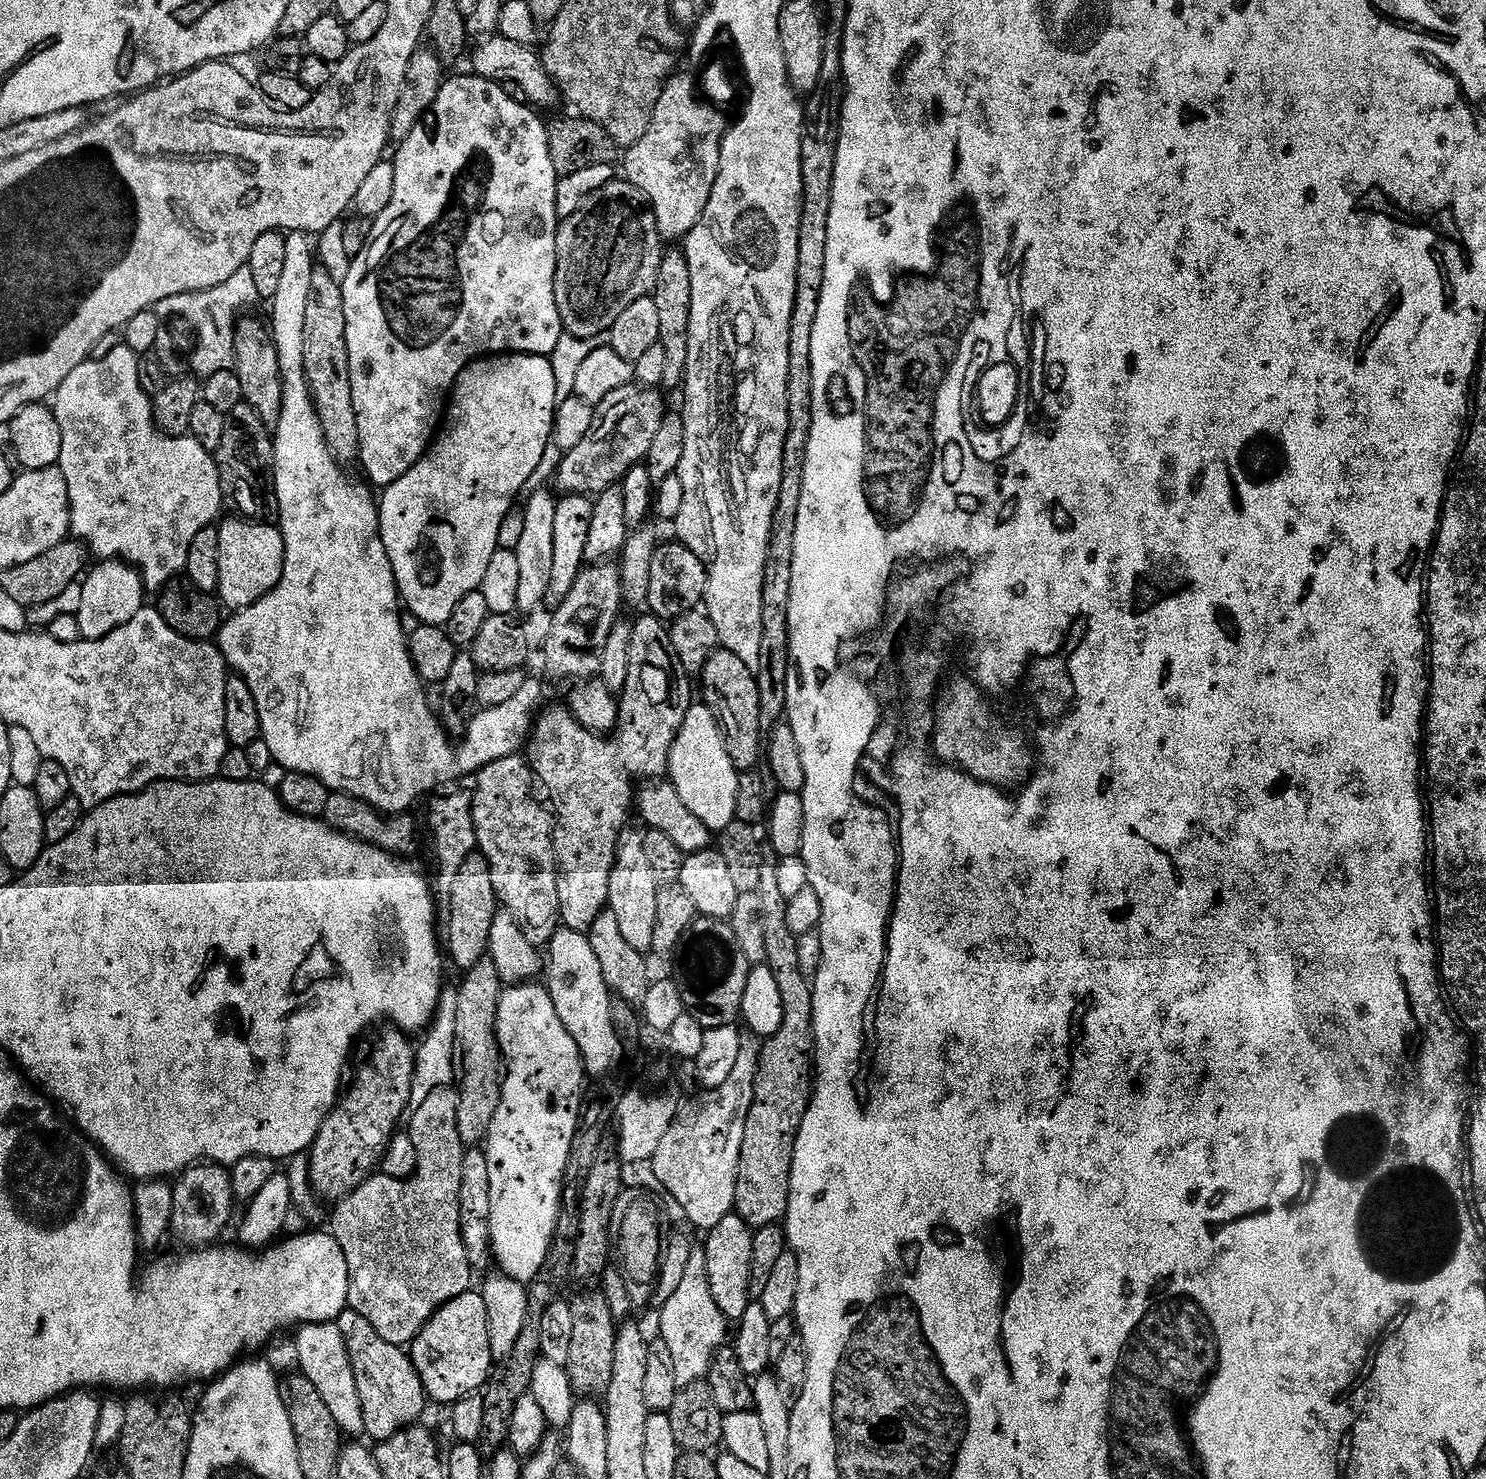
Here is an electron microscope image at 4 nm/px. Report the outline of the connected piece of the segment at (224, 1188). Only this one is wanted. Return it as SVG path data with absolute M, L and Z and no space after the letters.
M201 1162L184 1169L174 1184L174 1214L172 1228L188 1246L212 1246L224 1232L224 1227L232 1220L232 1174L227 1167L216 1162Z

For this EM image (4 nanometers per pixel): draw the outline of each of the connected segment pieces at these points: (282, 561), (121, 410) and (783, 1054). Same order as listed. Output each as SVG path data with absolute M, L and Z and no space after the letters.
M252 518L225 519L226 546L220 550L220 586L218 596L224 599L228 610L249 608L266 594L270 594L284 577L288 562L288 542L285 533L272 522L257 522Z
M121 346L116 350L110 351L106 358L97 361L88 359L82 366L78 366L70 373L70 378L62 382L62 386L54 393L54 411L60 429L62 430L62 454L60 455L59 469L64 473L68 483L68 493L72 503L72 531L73 537L79 538L90 549L93 557L101 561L115 560L121 558L134 566L138 566L142 573L147 587L155 590L163 589L165 586L173 583L176 576L185 571L190 558L190 546L194 546L194 538L202 534L204 528L213 527L221 519L220 507L226 504L226 489L220 482L220 470L218 460L209 449L203 444L197 442L195 436L183 434L184 436L163 436L156 432L156 420L152 417L153 397L144 392L142 384L139 381L139 366L141 357L133 352L127 346Z
M792 972L776 977L784 998L784 1024L763 1041L764 1049L761 1047L758 1052L756 1096L748 1111L744 1155L740 1161L741 1181L736 1189L735 1211L756 1230L779 1225L788 1215L792 1203L796 1135L800 1133L814 1091L814 1020L806 1020L802 992Z

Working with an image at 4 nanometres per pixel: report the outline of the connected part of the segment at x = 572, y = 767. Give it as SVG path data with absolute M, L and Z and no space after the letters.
M640 655L638 658L638 667L634 669L631 673L630 679L628 681L628 687L624 689L622 693L622 712L624 712L628 716L632 716L628 721L621 723L611 734L602 735L599 733L591 732L587 728L584 727L583 724L580 723L579 720L576 719L575 716L572 715L571 711L567 707L564 708L548 708L545 707L543 709L542 715L539 717L538 723L535 725L534 731L530 736L530 748L532 744L532 756L530 755L530 763L533 769L538 770L538 776L545 780L548 783L548 788L550 791L556 795L556 804L560 807L560 820L558 816L558 832L559 832L559 840L558 840L558 872L559 872L559 880L558 880L558 912L561 912L564 915L563 923L567 925L567 927L575 928L577 930L588 930L591 929L593 922L595 922L600 913L605 911L609 907L610 904L610 889L612 887L612 874L615 868L615 857L616 851L618 848L618 834L622 830L622 826L625 824L628 818L628 812L630 810L630 804L632 808L632 801L634 798L633 791L630 792L629 788L624 785L624 777L628 775L630 776L644 776L648 778L655 777L655 772L660 768L660 760L656 756L664 756L667 757L669 755L670 749L673 747L674 740L671 735L663 736L664 732L664 720L659 716L658 713L655 712L656 704L652 700L680 700L684 695L688 692L688 679L690 679L690 673L687 668L685 668L684 663L681 662L679 658L673 659L672 664L672 680L668 680L668 676L663 672L660 668L651 668L648 665L648 656Z

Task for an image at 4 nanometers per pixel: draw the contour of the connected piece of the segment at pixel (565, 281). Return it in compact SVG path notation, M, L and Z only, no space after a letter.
M627 179L611 180L598 190L560 225L560 267L562 269L562 292L568 295L562 304L562 315L569 333L589 338L607 333L622 318L626 306L638 302L655 289L656 279L664 261L665 241L656 225L656 213L639 188Z

